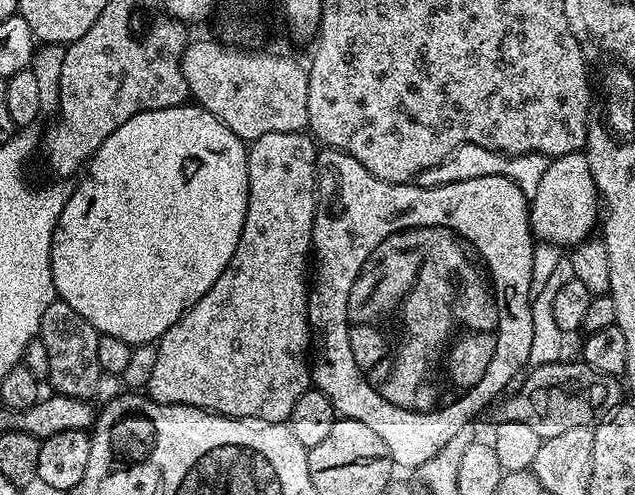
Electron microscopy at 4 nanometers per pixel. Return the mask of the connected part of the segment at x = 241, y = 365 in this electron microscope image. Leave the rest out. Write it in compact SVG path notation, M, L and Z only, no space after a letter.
M303 131L289 133L265 133L265 137L250 140L247 149L247 176L249 177L249 193L247 194L247 212L245 225L241 233L241 241L237 241L237 249L229 261L229 265L213 281L211 288L202 295L187 312L157 340L157 362L153 364L153 377L149 377L145 388L146 394L158 403L176 403L214 411L232 417L265 417L271 423L290 420L293 405L297 405L306 391L312 386L313 376L309 366L309 352L313 347L311 322L307 316L307 296L309 294L309 256L312 254L311 234L315 220L315 156L317 143L310 134Z

